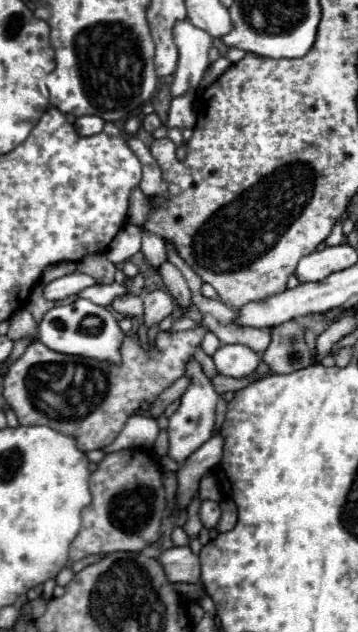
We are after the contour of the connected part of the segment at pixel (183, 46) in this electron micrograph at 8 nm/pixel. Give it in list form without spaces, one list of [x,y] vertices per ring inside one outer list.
[[[188,19],[178,21],[174,27],[174,41],[178,45],[178,67],[174,71],[174,81],[170,85],[172,99],[186,93],[196,93],[208,69],[208,49],[212,47],[212,37],[194,29]]]

